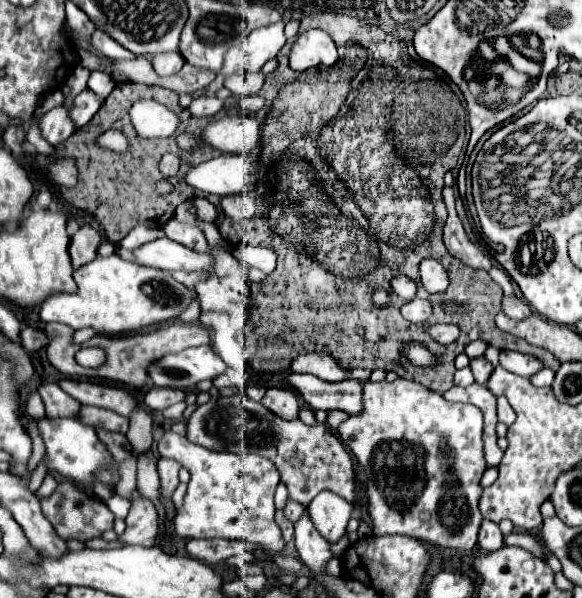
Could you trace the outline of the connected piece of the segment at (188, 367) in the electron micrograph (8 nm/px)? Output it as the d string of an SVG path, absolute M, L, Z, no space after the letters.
M211 345L189 347L165 355L147 367L149 385L171 389L193 389L199 381L215 379L225 371L225 363Z

